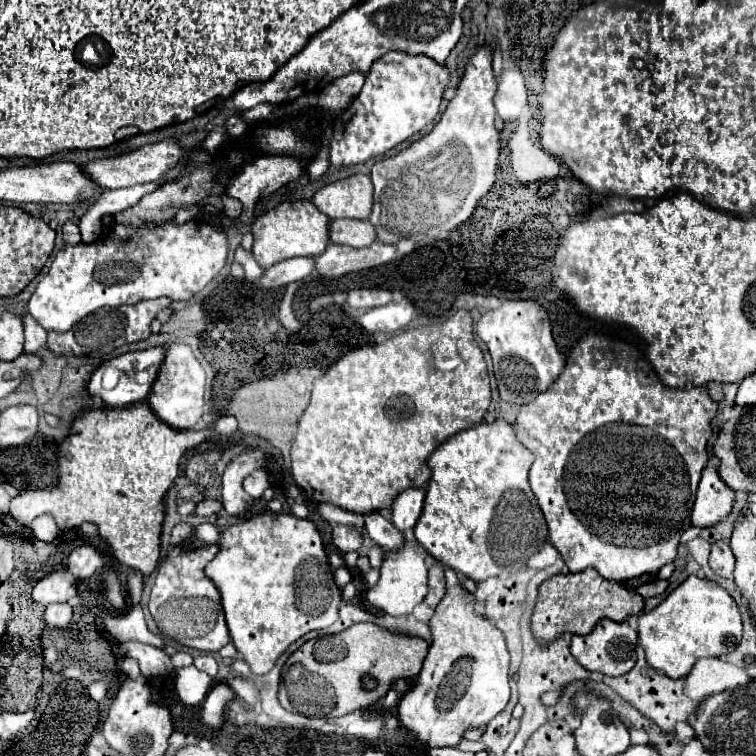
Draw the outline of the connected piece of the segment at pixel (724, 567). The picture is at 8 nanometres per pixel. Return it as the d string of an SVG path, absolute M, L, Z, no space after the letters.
M717 542L711 548L709 556L709 566L715 574L723 578L733 578L733 566L735 566L735 556L731 552L731 546L727 542Z

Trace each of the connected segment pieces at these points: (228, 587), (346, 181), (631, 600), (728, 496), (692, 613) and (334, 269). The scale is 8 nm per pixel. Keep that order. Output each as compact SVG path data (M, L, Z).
M263 513L261 516L253 516L243 524L223 530L219 546L219 554L207 564L205 572L221 592L231 640L253 674L267 674L275 666L277 658L295 640L299 640L311 630L327 628L337 620L337 612L341 606L341 590L333 580L321 536L311 520L295 518L291 513Z
M355 174L323 186L313 204L329 218L369 218L373 208L373 184L365 174Z
M585 568L581 572L568 573L565 576L557 574L539 586L539 598L531 622L533 636L539 642L551 642L565 632L589 634L603 618L609 618L613 622L625 622L631 614L641 614L645 608L643 596L639 596L635 590L625 588L619 582L609 582L601 578L599 572L593 568Z
M707 466L703 470L699 492L697 492L693 514L691 514L693 526L705 528L705 526L721 522L721 518L729 516L729 510L733 508L733 498L735 498L735 492L721 482L717 468Z
M689 576L655 610L639 616L637 626L639 626L639 630L637 630L639 644L645 650L645 658L647 658L649 666L653 666L655 670L661 670L665 676L669 676L673 680L685 678L699 658L711 658L711 656L727 654L741 640L741 614L739 614L735 600L731 598L731 594L725 588L721 588L719 584L715 584L707 578L701 580L697 576Z
M375 240L367 248L351 248L341 244L329 244L327 250L317 256L315 270L321 278L341 278L349 272L361 272L365 268L375 268L387 264L395 258L397 246Z

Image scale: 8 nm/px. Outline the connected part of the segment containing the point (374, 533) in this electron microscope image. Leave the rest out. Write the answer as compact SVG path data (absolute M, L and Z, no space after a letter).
M369 512L363 516L365 518L365 532L385 550L395 550L403 542L403 534L389 522L385 520L379 512Z

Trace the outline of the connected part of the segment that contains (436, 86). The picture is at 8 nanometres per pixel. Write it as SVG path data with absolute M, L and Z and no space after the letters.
M389 52L379 58L365 78L365 84L353 104L335 120L331 140L331 164L351 166L373 156L385 154L415 132L421 132L439 114L443 90L449 80L445 64L437 66L427 58L413 58L401 52Z

